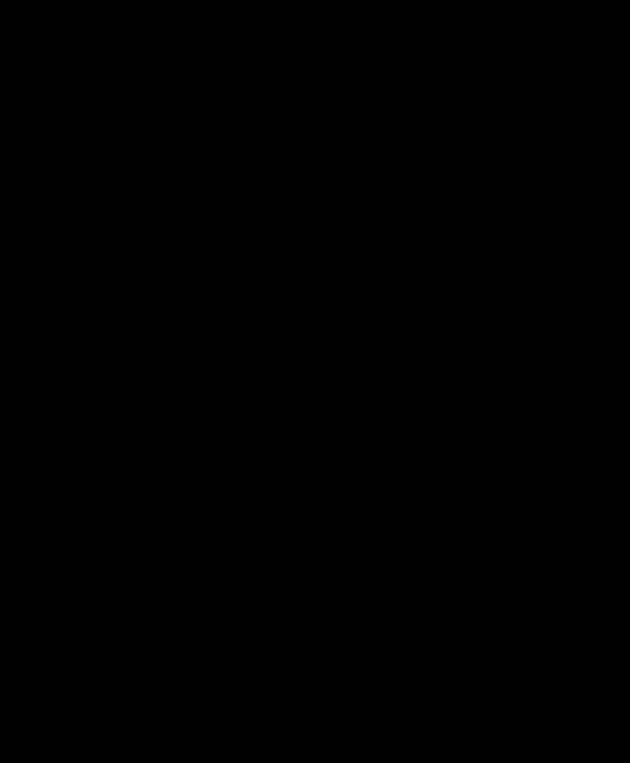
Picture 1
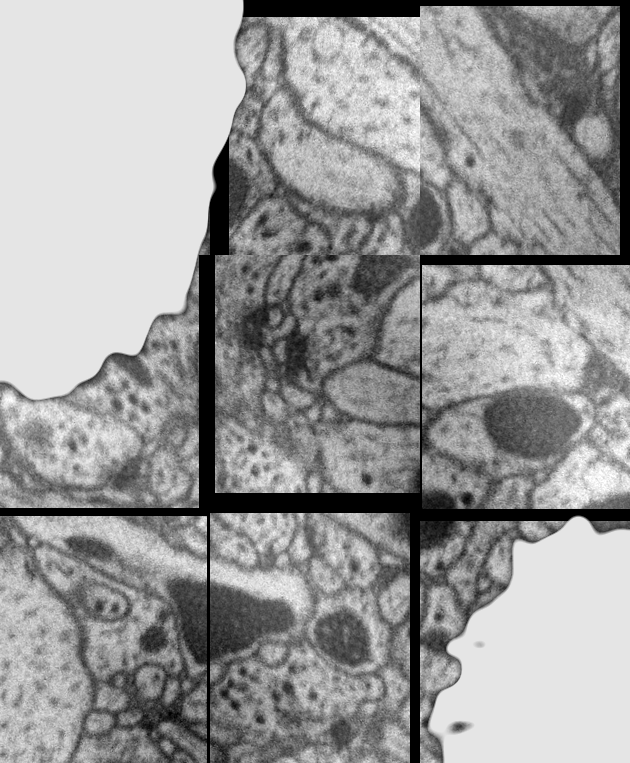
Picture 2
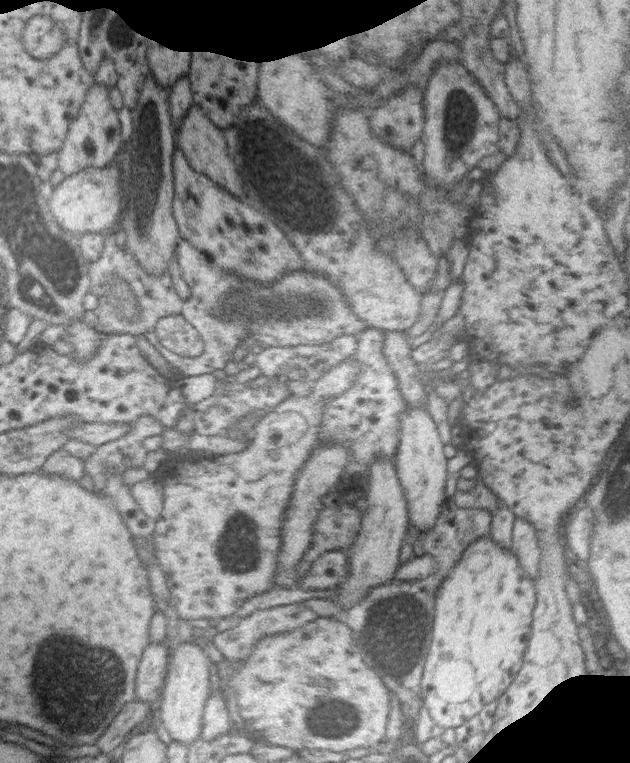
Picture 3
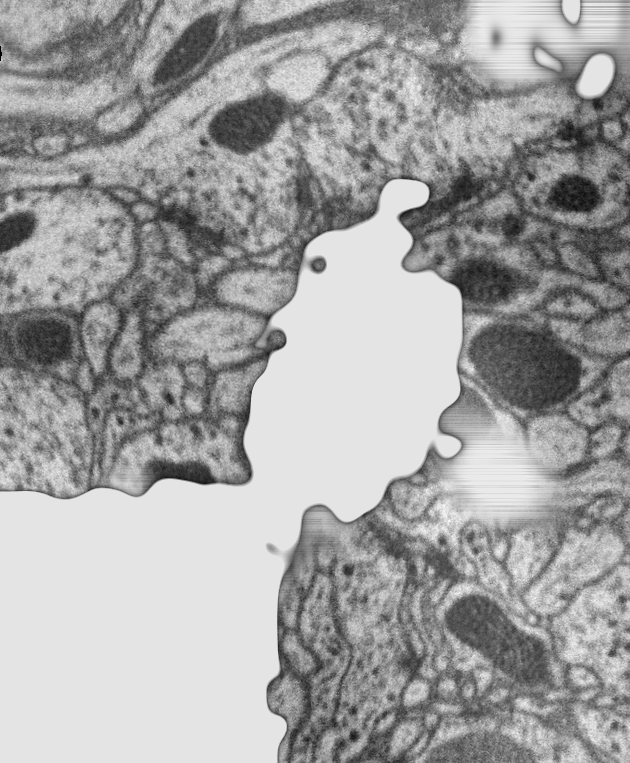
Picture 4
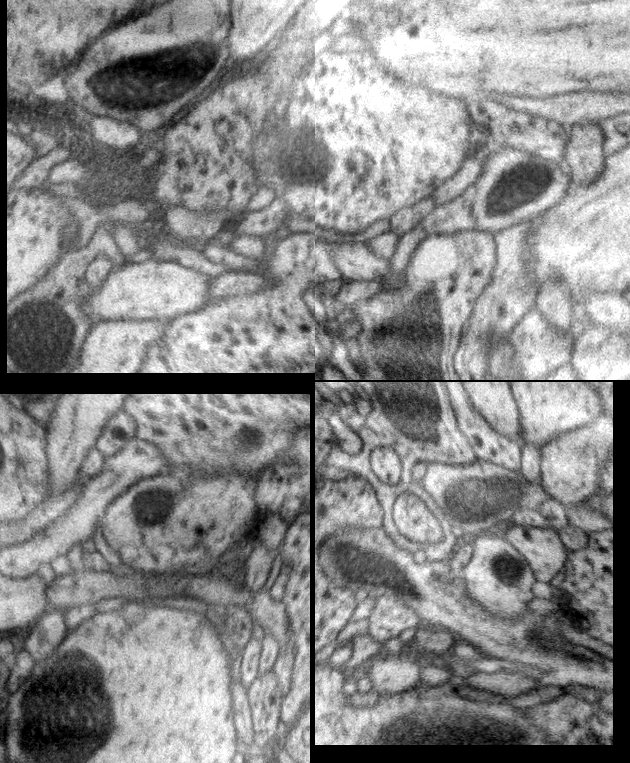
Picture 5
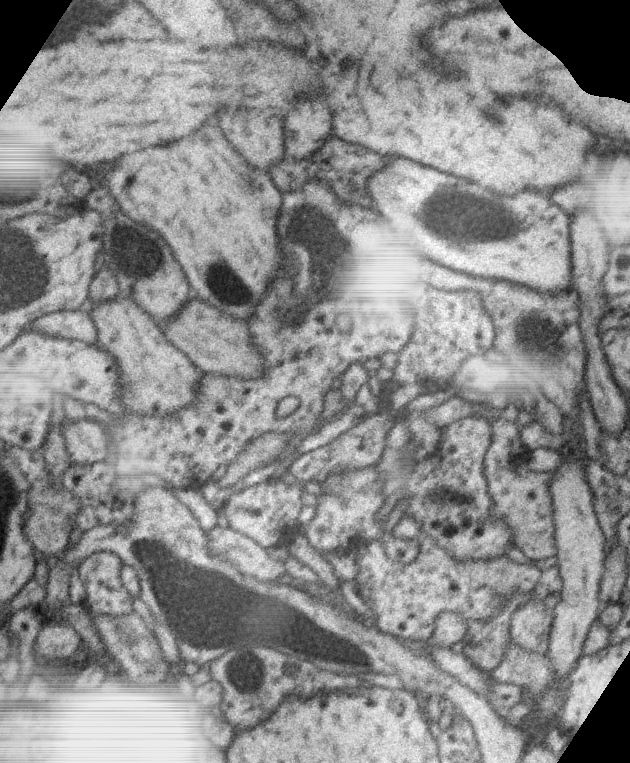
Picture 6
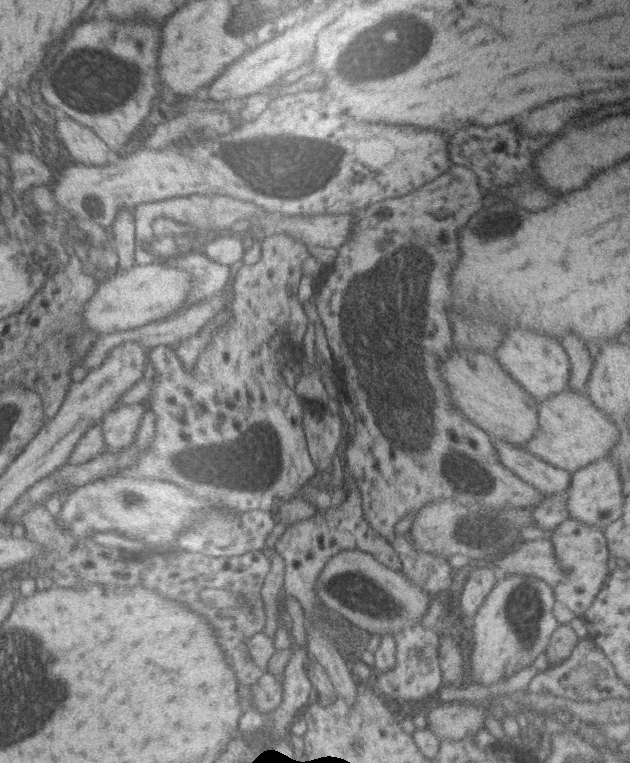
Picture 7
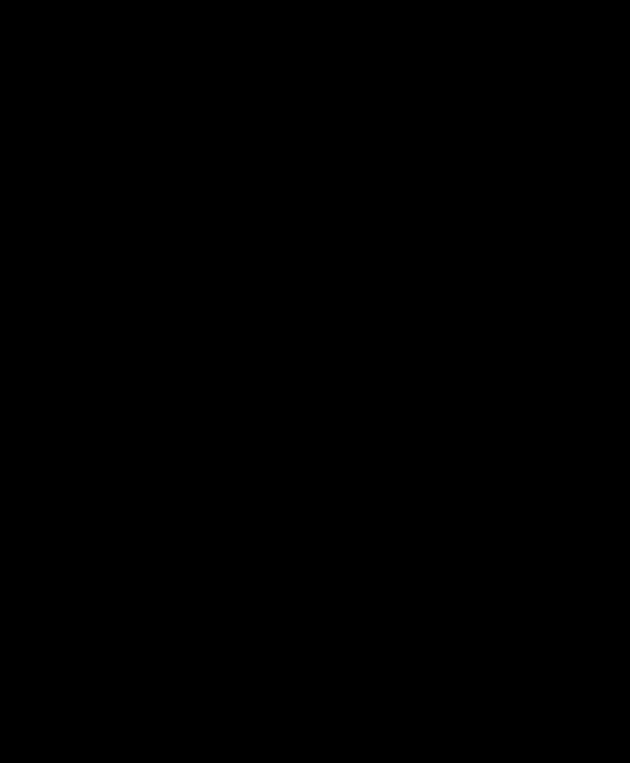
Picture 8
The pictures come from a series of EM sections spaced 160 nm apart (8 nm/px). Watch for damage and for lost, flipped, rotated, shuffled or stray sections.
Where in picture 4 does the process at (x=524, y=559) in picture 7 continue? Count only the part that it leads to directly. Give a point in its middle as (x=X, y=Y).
(x=582, y=558)

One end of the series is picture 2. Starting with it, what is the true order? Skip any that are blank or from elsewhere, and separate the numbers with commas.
2, 6, 7, 5, 3, 4

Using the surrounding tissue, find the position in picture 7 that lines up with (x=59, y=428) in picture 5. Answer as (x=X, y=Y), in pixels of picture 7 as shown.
(x=75, y=405)

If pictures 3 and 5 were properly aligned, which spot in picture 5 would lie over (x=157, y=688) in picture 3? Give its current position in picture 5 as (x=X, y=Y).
(x=55, y=622)

